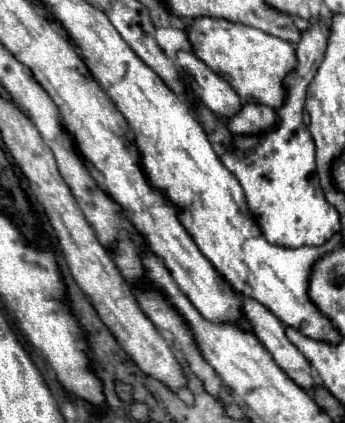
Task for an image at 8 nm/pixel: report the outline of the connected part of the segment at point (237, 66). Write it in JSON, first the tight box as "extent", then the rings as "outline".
{"extent":[188,18,294,110],"outline":[[[196,18],[188,26],[194,54],[216,74],[226,78],[244,102],[256,102],[278,110],[282,106],[282,76],[294,68],[294,46],[262,30],[220,18]]]}

